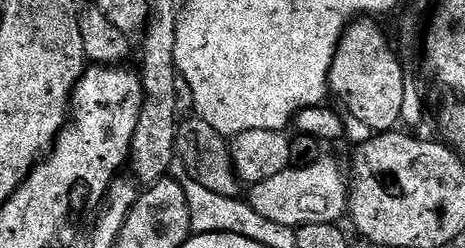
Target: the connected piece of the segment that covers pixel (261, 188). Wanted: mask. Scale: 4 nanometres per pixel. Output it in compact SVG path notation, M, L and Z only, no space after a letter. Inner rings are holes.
M320 158L309 166L295 166L251 187L250 201L254 212L258 212L258 216L266 216L266 220L274 220L274 224L293 228L306 224L339 223L340 217L343 219L348 212L350 186L345 171L343 174L332 158Z

